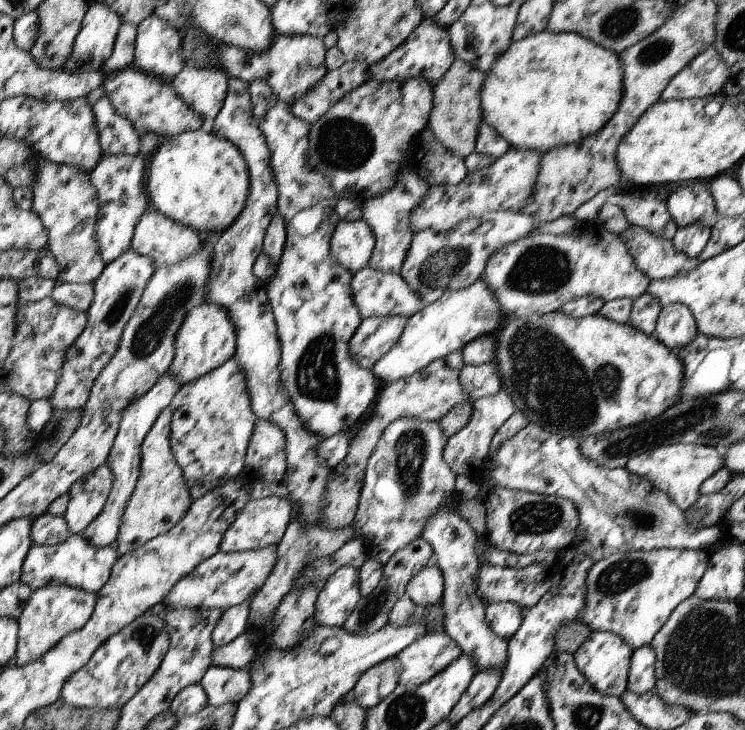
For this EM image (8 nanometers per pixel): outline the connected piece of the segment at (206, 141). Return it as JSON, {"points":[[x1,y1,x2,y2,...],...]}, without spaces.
{"points":[[210,128,182,132,179,136,160,140,160,145,149,155,148,162,148,206,158,210,167,218,194,228,200,234,223,233,231,227,247,207,250,198,251,176,243,154,230,141,216,136]]}

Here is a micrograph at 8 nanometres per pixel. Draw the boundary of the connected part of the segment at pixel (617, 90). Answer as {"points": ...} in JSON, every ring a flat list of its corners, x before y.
{"points":[[546,30,533,33,522,40,512,41,486,74,480,90,483,121,512,148,536,150,543,156,552,148,580,142,604,128,622,100,622,74,618,54,580,34]]}

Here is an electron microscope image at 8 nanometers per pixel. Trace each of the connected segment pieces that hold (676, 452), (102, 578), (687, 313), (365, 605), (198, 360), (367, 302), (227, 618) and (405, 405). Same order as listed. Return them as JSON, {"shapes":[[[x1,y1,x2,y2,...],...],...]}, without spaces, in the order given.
{"shapes":[[[664,444,655,450,648,450,630,457,624,466,627,472,648,480,650,486,658,488,678,506,679,510,686,512,699,500,702,484,724,468,724,453,726,449,698,444]],[[72,533,64,543,50,546,34,545,23,564,21,582,30,586,32,591,46,584,64,584,98,594,100,588,110,579,111,569,118,559,118,548,115,543,100,548,85,540,83,533]],[[670,304,661,311,656,330,656,340,664,344,669,351,682,350,698,334,696,316,684,304]],[[416,538,410,544,406,544,402,550,396,550,390,560,383,566,382,579,376,589,372,590,368,596,361,597,356,604,356,608,348,620,343,625,347,632,355,633,357,636,369,636,378,632,380,628,384,628,388,623,388,612,392,610,392,606,405,594,406,584,412,580,412,576,416,576,416,572,425,568,433,562,432,549,426,540]],[[206,302,199,307,192,308,186,314,174,340,175,359,172,360,167,372,176,376,180,385,195,383,196,380,208,375,208,372,223,367,235,356,237,348,238,332,228,308]],[[367,267,352,276,353,282,350,282,350,290,352,290,352,300,354,306,358,308,361,319,378,316,414,316,421,308,419,296,416,292,412,292,403,280,401,274,386,274,378,270]],[[254,592,243,604,232,606,222,612,220,623,214,631,214,644,216,646,231,644,248,630,250,604,256,598,256,594,258,592]],[[452,352,445,358,434,360,429,366,419,372,402,378,393,384,380,389,375,402,368,414,360,421,362,424,357,427,354,434,350,436,348,456,343,462,332,469,328,486,326,487,326,504,321,509,322,518,319,525,330,530,344,528,353,524,355,513,360,504,362,482,365,480,365,469,368,465,368,458,374,452,382,432,386,430,396,418,418,418,418,420,440,421,452,408,472,402,470,396,464,392,460,385,459,375,464,368,462,352]]]}

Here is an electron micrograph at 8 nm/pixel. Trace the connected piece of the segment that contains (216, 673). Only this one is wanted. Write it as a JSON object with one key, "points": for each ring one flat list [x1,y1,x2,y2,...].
{"points":[[211,666,203,679,200,680,206,692,208,705,218,708,224,704,240,703,255,684,246,668,234,670]]}

